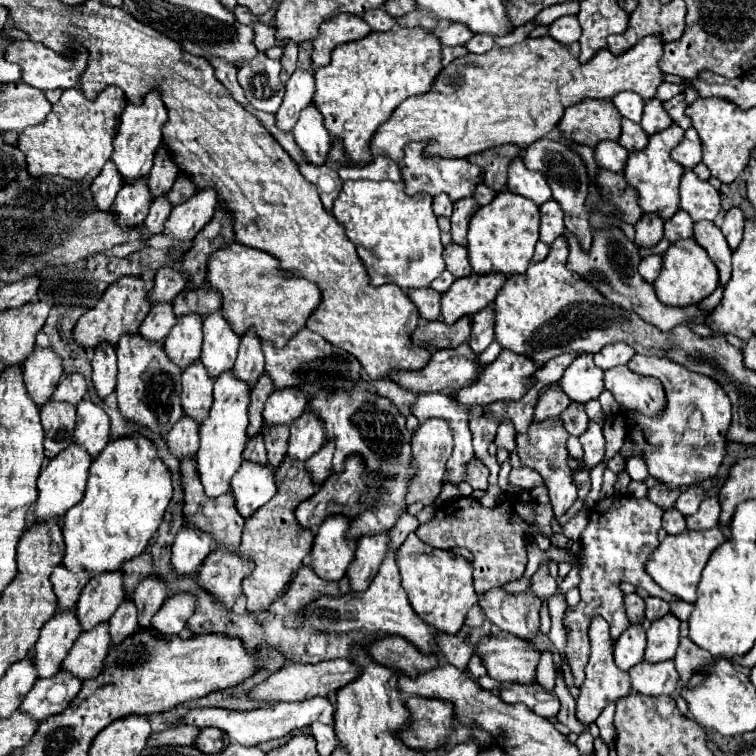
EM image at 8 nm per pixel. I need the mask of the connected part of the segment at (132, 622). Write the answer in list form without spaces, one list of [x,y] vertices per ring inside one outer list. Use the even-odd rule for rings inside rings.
[[[124,600],[120,604],[120,608],[114,612],[114,616],[108,620],[108,624],[110,624],[112,646],[124,642],[124,638],[128,638],[132,632],[136,632],[136,628],[138,628],[136,606],[132,604],[132,600]]]

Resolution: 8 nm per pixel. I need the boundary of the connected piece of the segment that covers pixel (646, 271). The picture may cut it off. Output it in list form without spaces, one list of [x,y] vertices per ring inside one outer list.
[[[646,256],[646,258],[642,258],[638,272],[640,272],[642,280],[646,280],[648,284],[654,284],[656,276],[660,274],[660,268],[662,268],[662,256]]]

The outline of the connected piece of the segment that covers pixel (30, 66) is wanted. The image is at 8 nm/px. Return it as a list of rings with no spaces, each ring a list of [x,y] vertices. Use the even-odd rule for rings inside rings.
[[[12,40],[4,52],[8,62],[16,62],[22,68],[22,82],[38,88],[38,90],[68,90],[68,88],[76,88],[80,82],[80,74],[86,68],[86,52],[80,46],[80,54],[76,58],[68,58],[68,56],[60,56],[56,52],[52,52],[50,48],[46,48],[40,42],[32,42],[32,40]]]

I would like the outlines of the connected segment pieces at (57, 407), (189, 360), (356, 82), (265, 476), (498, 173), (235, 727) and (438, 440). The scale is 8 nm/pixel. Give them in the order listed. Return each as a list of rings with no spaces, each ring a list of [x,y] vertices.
[[[50,400],[44,408],[40,408],[40,418],[44,428],[44,456],[52,460],[72,444],[76,408],[72,408],[72,404],[58,404]]]
[[[184,316],[184,320],[176,322],[176,328],[172,328],[172,334],[168,334],[168,340],[164,342],[166,356],[186,370],[200,358],[202,348],[202,318],[200,316]]]
[[[394,28],[388,32],[370,32],[364,40],[340,44],[334,48],[332,62],[314,70],[316,92],[312,106],[324,116],[324,128],[344,146],[344,160],[366,166],[372,160],[370,142],[380,124],[406,98],[430,90],[440,72],[440,42],[424,28]]]
[[[242,464],[232,478],[234,506],[242,518],[250,518],[274,494],[274,468],[264,464]]]
[[[502,144],[496,148],[488,148],[484,152],[468,156],[472,164],[484,168],[484,184],[488,184],[496,194],[506,190],[508,166],[514,158],[522,156],[522,148],[516,144]]]
[[[320,696],[320,698],[312,698],[312,700],[304,700],[304,702],[274,702],[264,708],[246,710],[246,712],[226,710],[226,708],[196,708],[196,710],[188,710],[184,714],[184,718],[180,718],[180,724],[190,724],[200,730],[212,726],[212,728],[218,728],[224,734],[228,734],[230,742],[238,742],[242,746],[258,746],[268,740],[284,738],[284,736],[292,734],[294,730],[304,728],[312,722],[322,722],[322,724],[332,726],[332,720],[334,720],[334,706],[328,698]]]
[[[426,420],[420,424],[418,432],[412,438],[412,452],[414,452],[414,466],[418,470],[416,478],[410,482],[408,494],[406,494],[406,504],[412,502],[422,502],[424,506],[430,506],[434,498],[440,494],[440,484],[444,480],[444,470],[446,462],[452,456],[454,440],[452,440],[452,430],[448,420]]]

